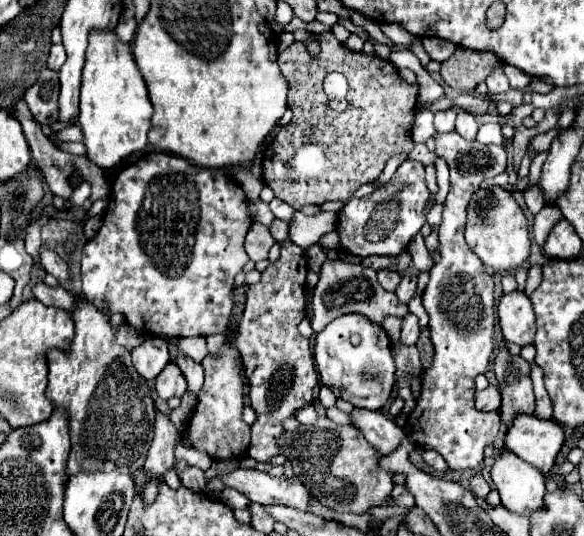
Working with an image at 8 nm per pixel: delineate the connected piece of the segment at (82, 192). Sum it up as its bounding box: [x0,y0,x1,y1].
[63,182,91,210]

